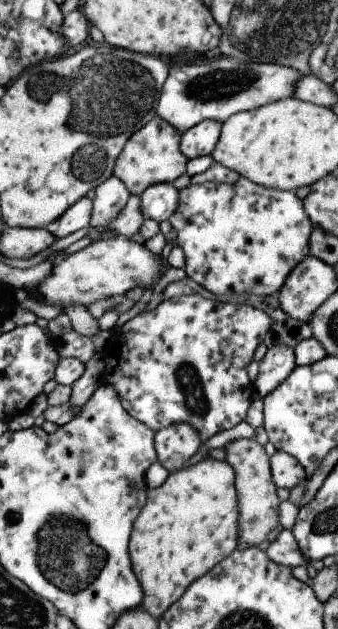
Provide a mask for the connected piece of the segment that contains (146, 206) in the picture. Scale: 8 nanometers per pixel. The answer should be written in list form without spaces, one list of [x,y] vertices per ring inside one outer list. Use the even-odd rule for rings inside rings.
[[[171,183],[148,186],[139,196],[140,209],[145,219],[155,222],[168,220],[178,203],[178,190]]]

